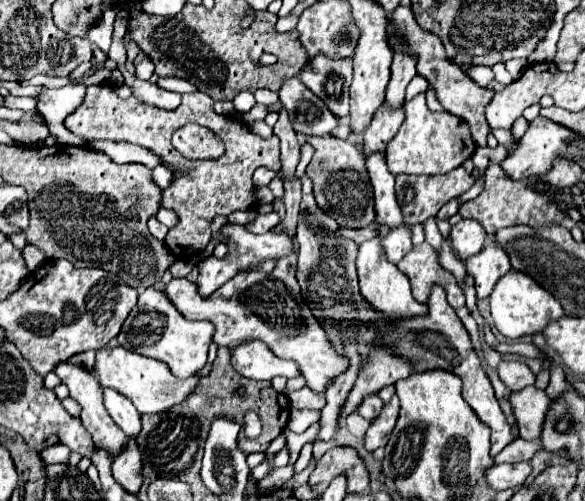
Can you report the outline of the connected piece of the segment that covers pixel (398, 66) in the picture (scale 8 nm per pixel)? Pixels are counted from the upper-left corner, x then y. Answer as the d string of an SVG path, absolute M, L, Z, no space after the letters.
M396 52L394 62L392 62L392 78L386 90L386 102L390 106L400 106L404 102L404 92L410 80L416 76L416 56Z

